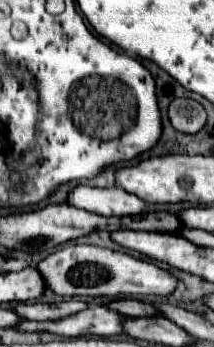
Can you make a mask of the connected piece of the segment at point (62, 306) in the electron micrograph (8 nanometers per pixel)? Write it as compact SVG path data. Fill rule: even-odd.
M58 301L58 303L22 303L16 307L16 313L32 321L58 321L68 315L76 315L86 309L84 301Z

